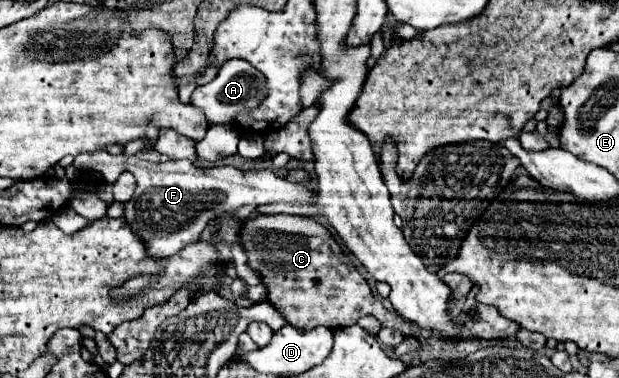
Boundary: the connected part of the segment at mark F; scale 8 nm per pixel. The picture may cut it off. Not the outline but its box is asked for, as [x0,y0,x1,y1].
[73,151,317,257]

